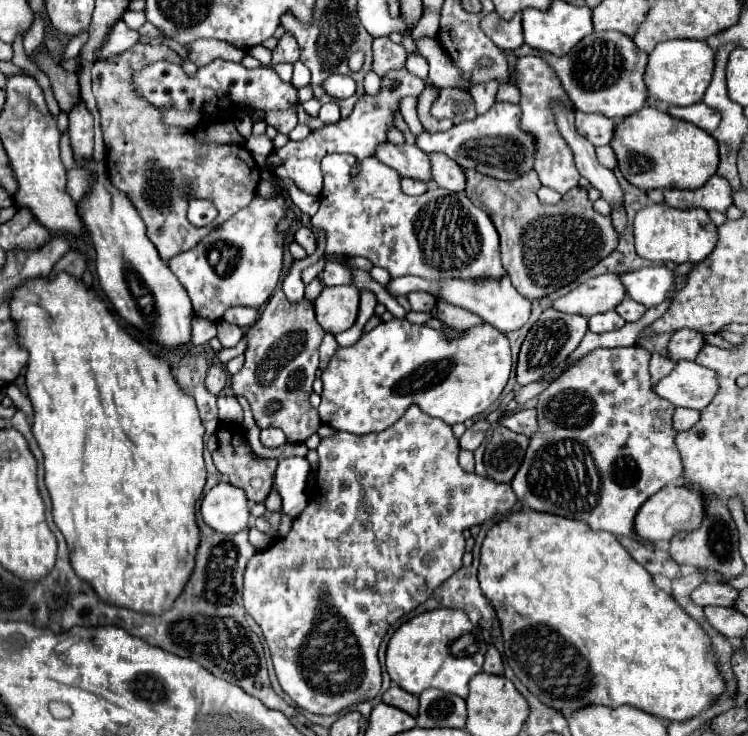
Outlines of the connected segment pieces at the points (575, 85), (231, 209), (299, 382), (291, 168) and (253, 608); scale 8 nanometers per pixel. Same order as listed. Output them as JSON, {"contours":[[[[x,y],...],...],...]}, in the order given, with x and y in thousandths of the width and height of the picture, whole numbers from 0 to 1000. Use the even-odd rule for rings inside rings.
{"contours":[[[[791,43],[778,52],[759,73],[741,76],[733,71],[714,68],[703,60],[687,68],[690,76],[722,76],[741,90],[757,128],[765,133],[770,149],[775,152],[802,152],[816,160],[837,160],[840,155],[856,149],[864,141],[866,120],[858,109],[866,73],[853,68],[845,52],[829,43]]],[[[219,57],[214,60],[179,60],[171,71],[150,76],[144,82],[126,84],[123,92],[123,125],[134,152],[134,174],[142,198],[142,231],[152,255],[166,261],[187,296],[195,304],[195,318],[209,334],[217,353],[227,353],[235,345],[259,337],[267,323],[281,313],[302,302],[321,283],[332,280],[345,250],[348,228],[340,212],[326,198],[291,198],[291,196],[265,196],[259,182],[246,174],[225,174],[214,166],[217,152],[182,130],[174,111],[176,95],[206,84],[209,79],[225,79],[235,87],[243,79],[227,68]],[[243,245],[257,247],[257,266],[281,272],[291,293],[281,307],[262,310],[249,299],[249,269],[241,266]]],[[[372,391],[356,410],[348,432],[334,443],[329,459],[329,492],[326,500],[310,511],[310,530],[334,546],[348,582],[366,579],[382,590],[385,601],[406,601],[428,579],[428,565],[412,546],[425,500],[425,473],[433,459],[433,448],[422,438],[420,410],[412,405],[385,410]]],[[[543,92],[519,98],[516,106],[511,106],[508,125],[500,130],[484,128],[465,160],[420,177],[409,190],[401,190],[401,193],[385,190],[385,196],[380,201],[372,201],[358,212],[356,228],[364,231],[372,242],[390,245],[404,261],[425,266],[433,255],[433,242],[430,242],[430,231],[428,231],[430,215],[439,209],[471,209],[479,217],[500,212],[505,198],[519,190],[519,177],[529,171],[527,158],[529,158],[529,152],[535,152],[535,136],[540,130],[561,130],[567,125],[567,120],[570,120],[570,111],[564,106],[548,101]]],[[[548,552],[540,568],[535,573],[524,576],[521,584],[513,584],[508,590],[489,590],[489,592],[476,592],[465,587],[452,587],[441,595],[433,595],[425,606],[425,620],[428,620],[428,633],[425,633],[425,649],[422,660],[414,666],[414,679],[409,693],[393,707],[393,715],[388,726],[380,731],[380,736],[366,736],[358,747],[342,750],[326,777],[326,826],[329,832],[348,848],[350,861],[356,867],[356,875],[364,889],[366,910],[372,918],[372,927],[377,938],[406,965],[417,970],[455,970],[457,965],[495,951],[508,940],[511,929],[511,913],[505,902],[505,878],[519,859],[519,853],[553,829],[559,821],[570,818],[570,813],[580,804],[583,796],[588,796],[596,785],[602,785],[607,777],[618,772],[618,755],[623,745],[623,734],[618,723],[623,717],[631,717],[636,712],[647,712],[650,707],[671,704],[687,693],[693,685],[693,677],[682,658],[668,658],[660,655],[658,649],[647,649],[639,644],[626,644],[615,636],[612,630],[612,598],[604,590],[604,582],[591,573],[588,568],[578,568],[559,557],[559,552]]]]}

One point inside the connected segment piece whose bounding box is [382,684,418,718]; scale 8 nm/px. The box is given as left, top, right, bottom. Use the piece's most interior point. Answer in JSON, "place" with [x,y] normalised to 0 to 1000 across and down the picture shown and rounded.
{"place":[528,946]}

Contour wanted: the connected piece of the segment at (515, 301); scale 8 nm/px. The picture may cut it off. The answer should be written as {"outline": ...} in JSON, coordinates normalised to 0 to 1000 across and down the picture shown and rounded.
{"outline":[[[537,375],[537,378],[521,380],[521,386],[516,389],[516,394],[527,405],[543,402],[543,399],[548,399],[553,394],[567,394],[572,399],[588,402],[594,410],[602,410],[607,416],[615,416],[615,418],[623,418],[623,421],[639,427],[644,435],[655,438],[658,443],[663,443],[674,454],[698,446],[706,438],[709,418],[711,418],[709,408],[703,408],[698,399],[690,397],[690,391],[684,389],[684,383],[682,383],[679,375],[668,378],[668,383],[618,383],[618,380],[572,383],[572,380],[564,380],[564,378],[556,378],[556,375]]]}

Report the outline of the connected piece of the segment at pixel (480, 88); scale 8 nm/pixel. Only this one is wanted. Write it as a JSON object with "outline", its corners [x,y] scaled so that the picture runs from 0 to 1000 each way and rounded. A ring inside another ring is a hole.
{"outline":[[[655,109],[655,111],[644,111],[644,114],[636,114],[628,128],[634,133],[634,141],[636,141],[636,152],[639,155],[647,155],[658,141],[660,141],[660,130],[663,130],[663,122],[666,122],[666,109]]]}

